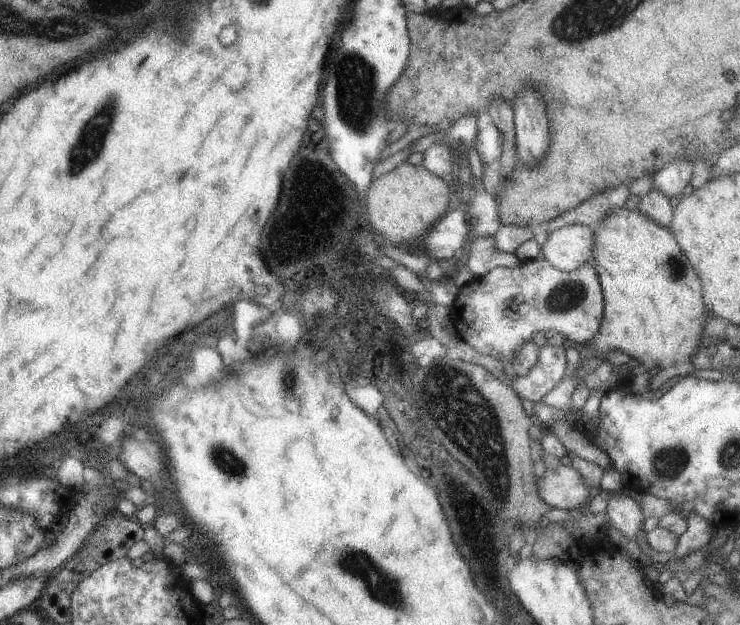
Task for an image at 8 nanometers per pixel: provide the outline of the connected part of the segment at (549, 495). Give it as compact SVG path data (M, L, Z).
M559 464L556 468L544 472L535 491L538 498L550 509L573 510L581 504L588 504L589 488L591 486L587 486L572 467Z

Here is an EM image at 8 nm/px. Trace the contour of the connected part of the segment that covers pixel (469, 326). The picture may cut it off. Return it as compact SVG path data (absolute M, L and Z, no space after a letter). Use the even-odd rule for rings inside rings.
M538 259L520 261L513 268L493 267L483 276L465 283L458 288L449 310L449 320L458 339L477 353L509 361L523 342L530 341L541 331L553 330L573 346L588 344L598 332L603 315L601 288L591 262L584 263L573 271L559 271Z

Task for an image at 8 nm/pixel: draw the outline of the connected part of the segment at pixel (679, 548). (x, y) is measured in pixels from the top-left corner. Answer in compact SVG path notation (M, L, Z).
M689 514L685 524L686 528L677 535L673 556L670 560L679 560L679 558L687 556L687 554L708 544L712 532L710 524L707 524L703 518L695 516L695 514Z

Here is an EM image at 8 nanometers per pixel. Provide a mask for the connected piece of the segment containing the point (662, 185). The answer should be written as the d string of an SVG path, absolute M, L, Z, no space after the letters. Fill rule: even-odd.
M676 159L652 175L652 188L676 201L692 176L692 160Z

